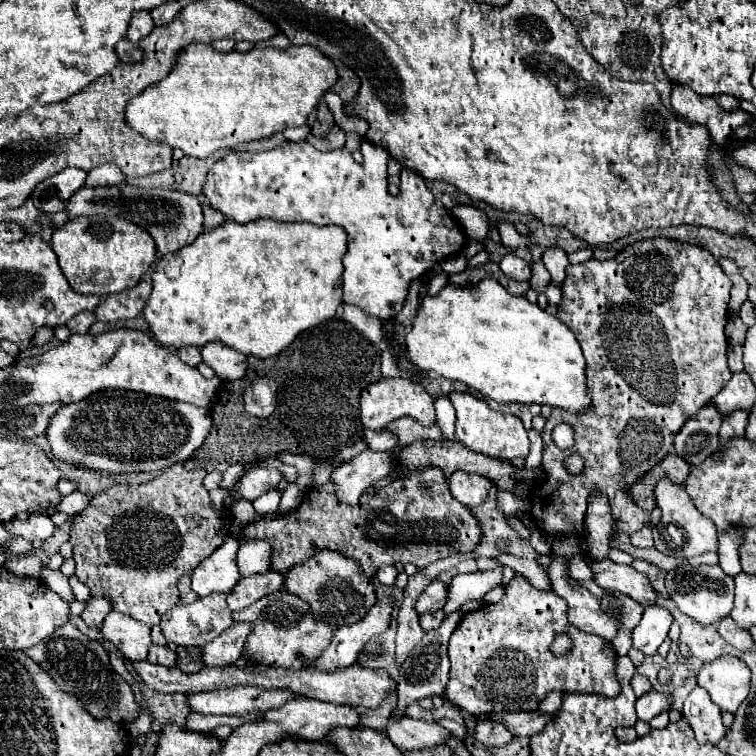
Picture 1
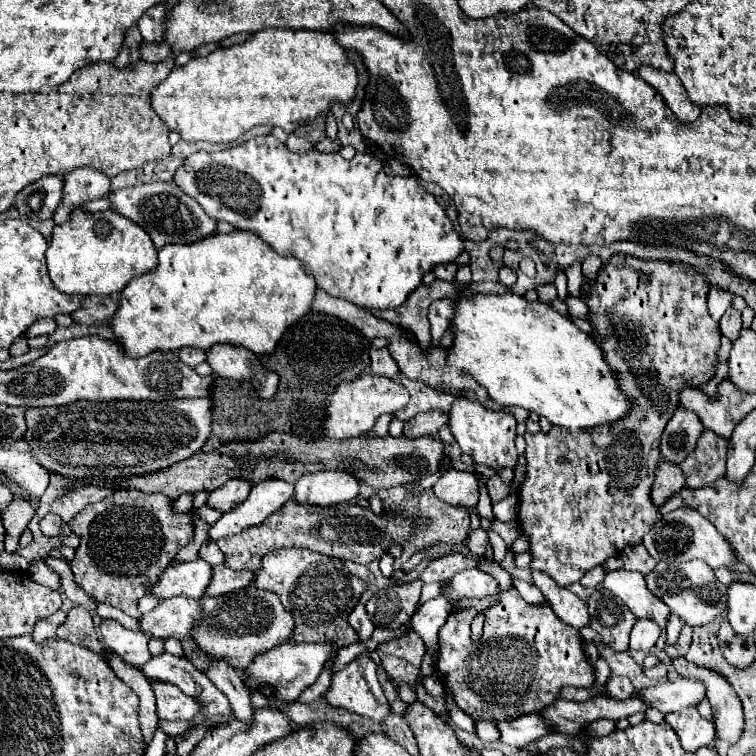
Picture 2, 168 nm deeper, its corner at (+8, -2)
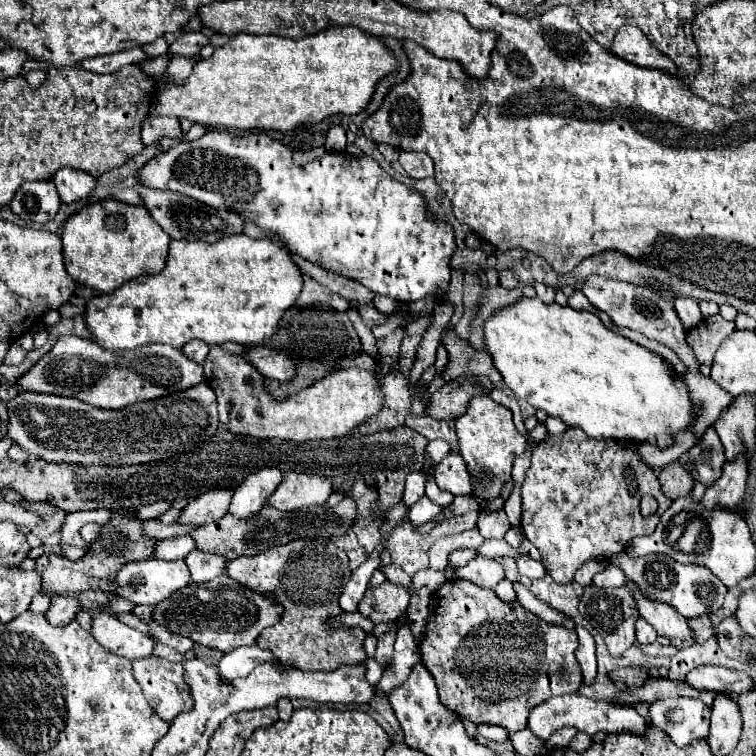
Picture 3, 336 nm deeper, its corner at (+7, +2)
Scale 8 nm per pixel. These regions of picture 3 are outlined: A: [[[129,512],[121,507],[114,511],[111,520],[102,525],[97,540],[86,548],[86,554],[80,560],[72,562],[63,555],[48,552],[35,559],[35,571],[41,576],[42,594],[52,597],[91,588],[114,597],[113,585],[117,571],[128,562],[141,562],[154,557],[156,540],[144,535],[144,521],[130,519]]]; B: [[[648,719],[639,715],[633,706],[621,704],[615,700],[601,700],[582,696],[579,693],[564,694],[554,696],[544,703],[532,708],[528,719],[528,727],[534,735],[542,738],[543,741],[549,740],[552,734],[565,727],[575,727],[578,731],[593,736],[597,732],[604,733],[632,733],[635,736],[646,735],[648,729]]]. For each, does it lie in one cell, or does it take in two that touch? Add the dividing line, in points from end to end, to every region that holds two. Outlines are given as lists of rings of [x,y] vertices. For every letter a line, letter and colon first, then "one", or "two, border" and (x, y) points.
A: one
B: one

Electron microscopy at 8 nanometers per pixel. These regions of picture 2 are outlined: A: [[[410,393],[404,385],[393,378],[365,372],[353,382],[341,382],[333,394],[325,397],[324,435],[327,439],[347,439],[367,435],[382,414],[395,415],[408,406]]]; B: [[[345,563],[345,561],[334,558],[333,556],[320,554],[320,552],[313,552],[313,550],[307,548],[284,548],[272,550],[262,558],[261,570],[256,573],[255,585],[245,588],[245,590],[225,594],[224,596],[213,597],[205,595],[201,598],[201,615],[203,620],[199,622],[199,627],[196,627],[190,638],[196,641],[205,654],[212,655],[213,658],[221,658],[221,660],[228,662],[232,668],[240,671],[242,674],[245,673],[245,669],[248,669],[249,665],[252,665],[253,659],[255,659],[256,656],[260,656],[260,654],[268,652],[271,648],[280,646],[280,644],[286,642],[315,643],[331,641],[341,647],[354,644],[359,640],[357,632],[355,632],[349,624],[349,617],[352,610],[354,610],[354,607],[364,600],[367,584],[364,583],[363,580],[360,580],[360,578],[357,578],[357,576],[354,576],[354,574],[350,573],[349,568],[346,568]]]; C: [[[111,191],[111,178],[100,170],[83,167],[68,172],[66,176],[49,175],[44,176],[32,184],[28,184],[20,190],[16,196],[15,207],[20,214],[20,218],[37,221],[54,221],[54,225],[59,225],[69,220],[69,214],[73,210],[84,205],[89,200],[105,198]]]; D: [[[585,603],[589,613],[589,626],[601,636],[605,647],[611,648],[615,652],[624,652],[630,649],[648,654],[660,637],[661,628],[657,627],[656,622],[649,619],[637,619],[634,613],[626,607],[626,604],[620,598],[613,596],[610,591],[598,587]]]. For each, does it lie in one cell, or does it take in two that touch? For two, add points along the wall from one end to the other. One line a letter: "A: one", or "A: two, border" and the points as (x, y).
A: one
B: two, border (255, 584), (261, 589), (273, 591), (287, 609), (294, 622), (290, 641)
C: two, border (63, 177), (62, 199), (53, 211), (52, 218)
D: two, border (637, 619), (629, 633), (629, 648)

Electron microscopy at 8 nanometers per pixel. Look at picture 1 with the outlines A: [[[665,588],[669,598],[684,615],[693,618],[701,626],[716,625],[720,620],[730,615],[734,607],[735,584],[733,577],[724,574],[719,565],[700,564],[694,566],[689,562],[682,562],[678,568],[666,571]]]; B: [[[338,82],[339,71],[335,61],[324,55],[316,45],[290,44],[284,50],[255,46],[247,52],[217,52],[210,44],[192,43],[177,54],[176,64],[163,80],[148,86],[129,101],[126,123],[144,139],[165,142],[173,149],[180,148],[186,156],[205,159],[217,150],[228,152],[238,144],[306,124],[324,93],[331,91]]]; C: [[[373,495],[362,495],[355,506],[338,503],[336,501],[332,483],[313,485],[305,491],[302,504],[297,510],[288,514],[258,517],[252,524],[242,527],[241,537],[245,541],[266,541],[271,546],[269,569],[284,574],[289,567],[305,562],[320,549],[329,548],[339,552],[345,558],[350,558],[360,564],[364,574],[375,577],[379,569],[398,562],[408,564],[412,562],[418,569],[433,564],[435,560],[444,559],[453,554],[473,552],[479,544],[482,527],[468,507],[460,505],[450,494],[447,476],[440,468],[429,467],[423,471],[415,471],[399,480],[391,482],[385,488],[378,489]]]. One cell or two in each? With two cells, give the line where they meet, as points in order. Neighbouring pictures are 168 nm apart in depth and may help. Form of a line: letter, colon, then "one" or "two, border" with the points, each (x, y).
A: one
B: one
C: one

